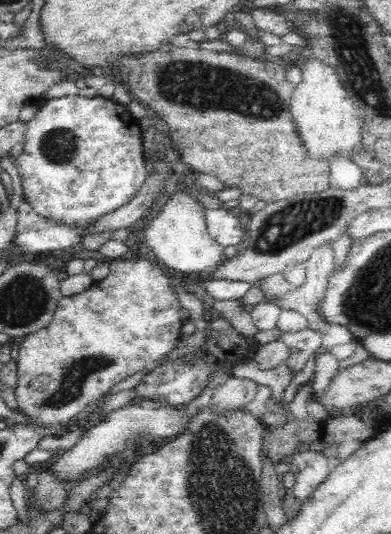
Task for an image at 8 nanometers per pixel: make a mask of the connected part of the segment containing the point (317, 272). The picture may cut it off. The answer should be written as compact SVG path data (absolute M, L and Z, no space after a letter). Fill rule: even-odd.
M326 241L312 250L310 257L305 261L306 279L300 289L293 289L291 293L271 299L271 303L283 310L294 309L306 316L310 329L318 331L320 336L321 327L328 323L325 323L315 309L324 295L327 275L334 265L333 242Z

